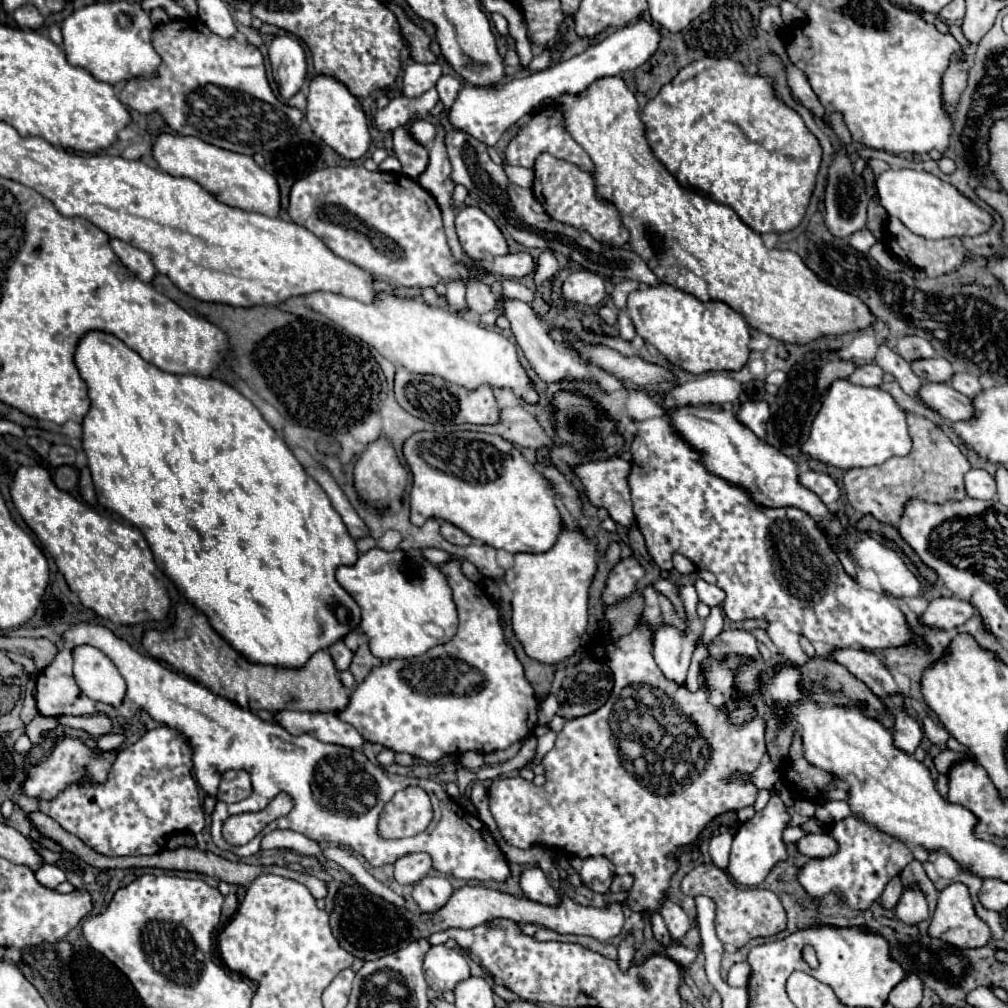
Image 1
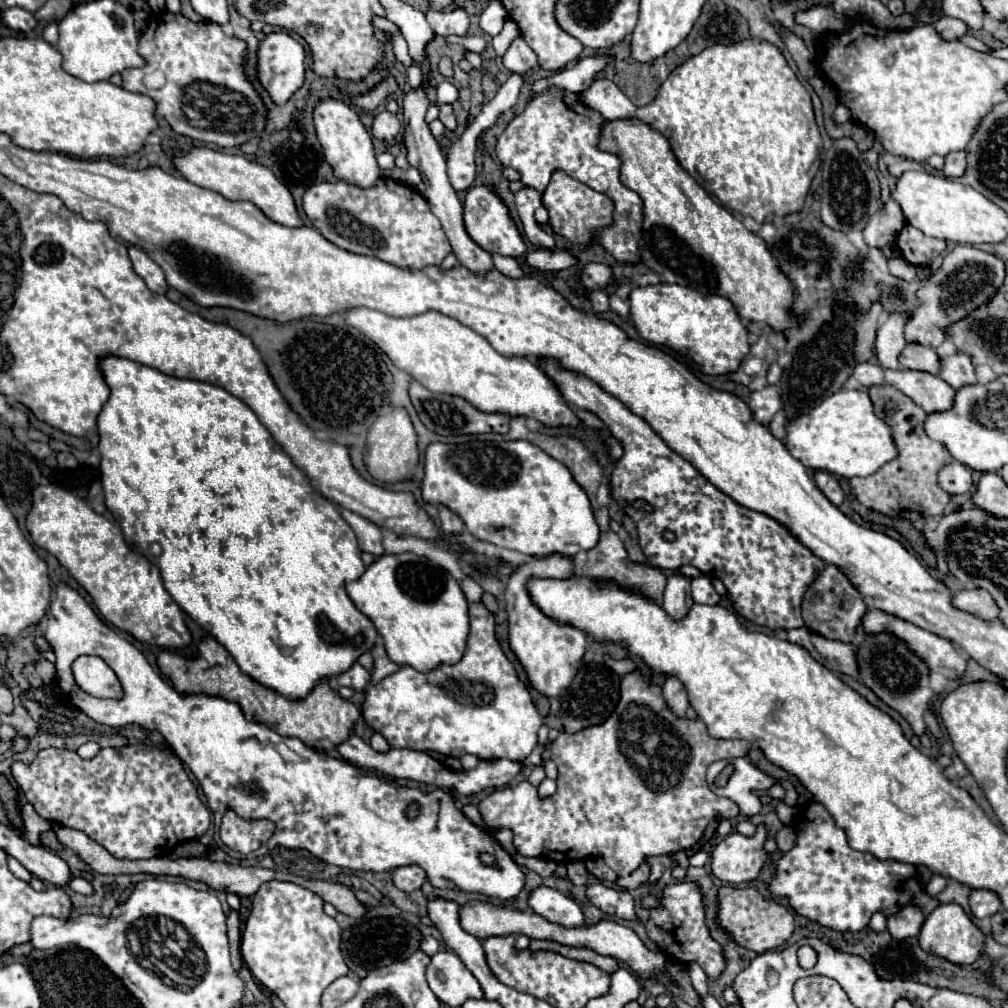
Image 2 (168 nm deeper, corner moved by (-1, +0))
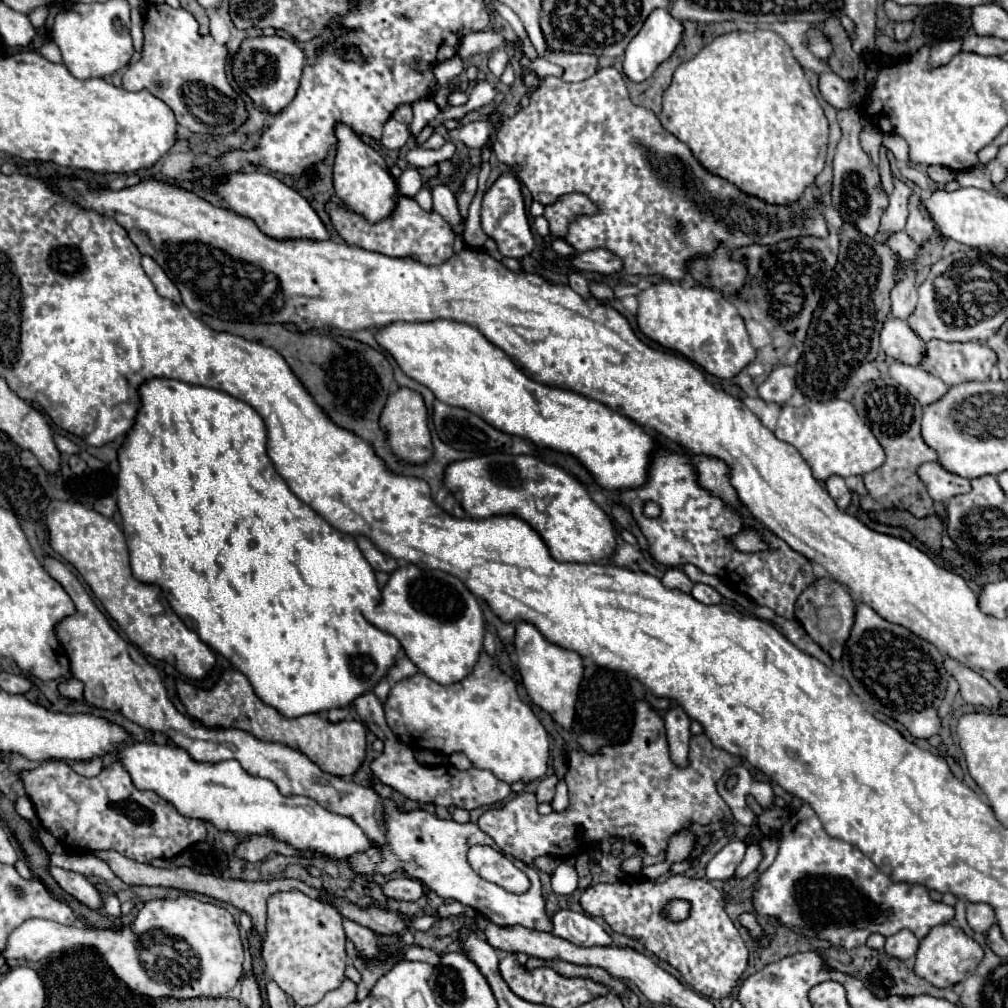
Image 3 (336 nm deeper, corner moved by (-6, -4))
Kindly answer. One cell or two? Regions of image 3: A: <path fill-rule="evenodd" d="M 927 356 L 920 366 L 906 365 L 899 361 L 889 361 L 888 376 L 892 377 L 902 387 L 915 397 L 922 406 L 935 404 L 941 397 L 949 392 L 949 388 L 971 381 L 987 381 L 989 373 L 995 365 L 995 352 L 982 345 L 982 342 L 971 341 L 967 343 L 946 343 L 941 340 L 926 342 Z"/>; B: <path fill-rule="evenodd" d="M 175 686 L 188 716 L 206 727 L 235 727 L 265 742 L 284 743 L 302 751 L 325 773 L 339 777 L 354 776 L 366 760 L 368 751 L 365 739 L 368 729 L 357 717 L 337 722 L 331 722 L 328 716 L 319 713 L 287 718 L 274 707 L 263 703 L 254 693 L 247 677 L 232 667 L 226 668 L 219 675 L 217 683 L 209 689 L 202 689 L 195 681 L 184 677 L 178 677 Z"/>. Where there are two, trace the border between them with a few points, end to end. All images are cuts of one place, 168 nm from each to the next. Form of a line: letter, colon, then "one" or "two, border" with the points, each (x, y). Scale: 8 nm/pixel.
A: two, border (919, 366), (932, 375), (937, 376), (949, 387)
B: one

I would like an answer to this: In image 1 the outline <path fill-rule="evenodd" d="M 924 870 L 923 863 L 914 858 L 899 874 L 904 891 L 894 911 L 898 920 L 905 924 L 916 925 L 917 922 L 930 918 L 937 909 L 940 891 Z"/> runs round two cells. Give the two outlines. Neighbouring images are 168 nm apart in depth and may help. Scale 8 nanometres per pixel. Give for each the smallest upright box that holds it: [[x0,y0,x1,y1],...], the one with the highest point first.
[[899,859,940,915],[894,887,930,925]]

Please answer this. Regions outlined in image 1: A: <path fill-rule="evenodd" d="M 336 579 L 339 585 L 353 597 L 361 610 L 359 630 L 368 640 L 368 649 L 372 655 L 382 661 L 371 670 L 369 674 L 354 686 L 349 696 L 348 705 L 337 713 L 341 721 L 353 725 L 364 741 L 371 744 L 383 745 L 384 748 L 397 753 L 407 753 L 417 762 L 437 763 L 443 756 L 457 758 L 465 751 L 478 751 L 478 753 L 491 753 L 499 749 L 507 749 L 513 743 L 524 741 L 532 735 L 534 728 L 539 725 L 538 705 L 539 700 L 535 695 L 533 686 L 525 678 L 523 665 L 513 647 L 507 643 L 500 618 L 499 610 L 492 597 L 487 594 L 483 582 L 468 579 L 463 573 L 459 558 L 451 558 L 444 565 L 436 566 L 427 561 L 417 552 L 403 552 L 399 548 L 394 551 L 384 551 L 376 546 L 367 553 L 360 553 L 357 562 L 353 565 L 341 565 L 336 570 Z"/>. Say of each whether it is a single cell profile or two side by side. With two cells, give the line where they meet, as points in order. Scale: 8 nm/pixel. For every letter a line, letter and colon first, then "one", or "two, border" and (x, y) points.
A: two, border (438, 566), (451, 591), (457, 614), (456, 630), (446, 641), (420, 654), (382, 662)

